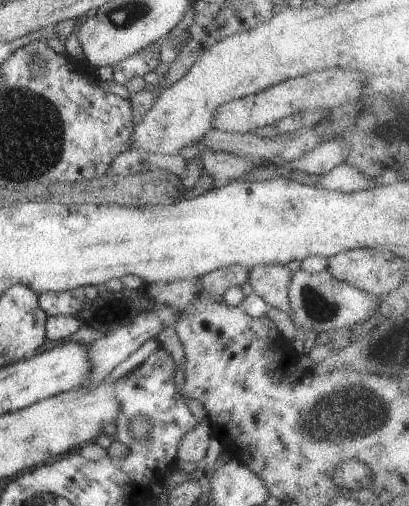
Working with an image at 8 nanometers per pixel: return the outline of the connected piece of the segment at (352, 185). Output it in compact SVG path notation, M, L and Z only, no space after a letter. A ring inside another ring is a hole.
M341 163L324 173L316 174L314 182L316 182L315 187L340 193L360 191L361 189L370 189L375 186L362 174L359 174L356 168L345 163Z

